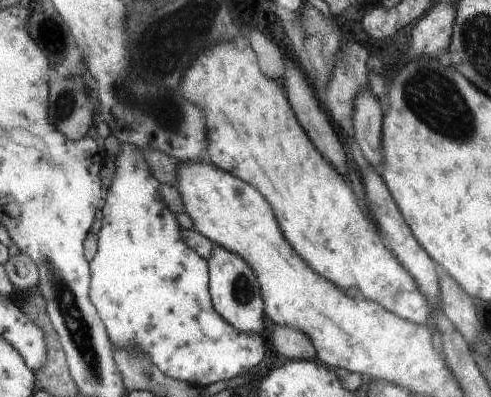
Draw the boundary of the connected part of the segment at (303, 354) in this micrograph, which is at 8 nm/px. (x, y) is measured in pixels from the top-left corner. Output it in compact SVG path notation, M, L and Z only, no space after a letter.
M272 326L272 345L280 355L288 359L317 360L317 353L310 339L302 331L296 331L292 327Z

